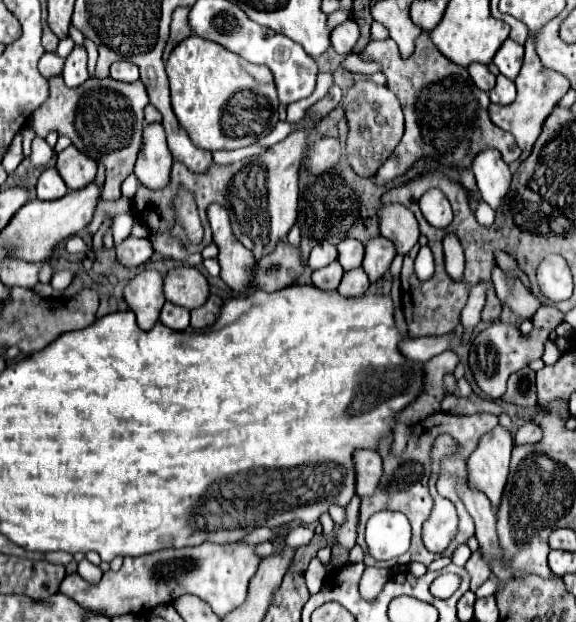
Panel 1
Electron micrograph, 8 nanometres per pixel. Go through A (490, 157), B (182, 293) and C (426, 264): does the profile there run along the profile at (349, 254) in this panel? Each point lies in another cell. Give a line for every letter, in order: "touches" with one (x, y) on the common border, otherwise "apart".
A: apart
B: apart
C: apart

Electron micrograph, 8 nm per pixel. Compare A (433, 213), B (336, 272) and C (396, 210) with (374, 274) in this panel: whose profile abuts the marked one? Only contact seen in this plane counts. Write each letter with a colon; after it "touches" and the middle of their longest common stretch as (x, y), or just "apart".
A: apart
B: apart
C: touches (390, 241)

